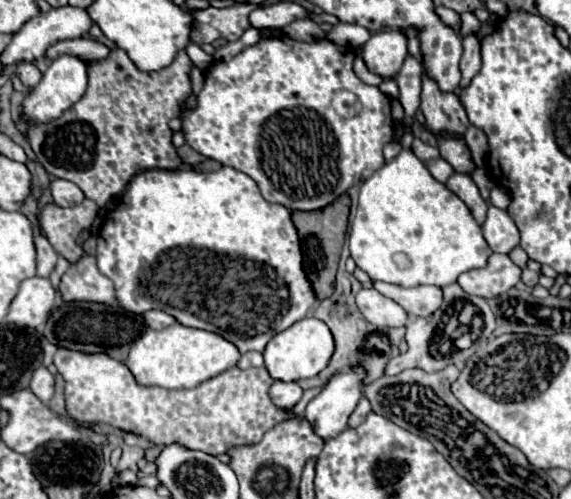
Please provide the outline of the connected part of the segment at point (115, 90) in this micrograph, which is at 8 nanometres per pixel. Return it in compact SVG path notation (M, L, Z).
M115 47L105 61L87 67L87 91L71 109L67 109L59 119L51 123L29 125L27 137L31 141L31 149L35 151L47 173L57 179L73 181L75 185L79 185L87 199L103 207L111 197L121 195L137 173L149 169L179 169L183 165L175 147L171 145L173 133L167 123L169 119L179 115L177 109L181 101L191 95L189 71L191 61L185 53L181 53L181 57L177 57L177 61L169 65L169 69L161 69L157 73L141 73L129 61L129 57L125 57L125 51Z

